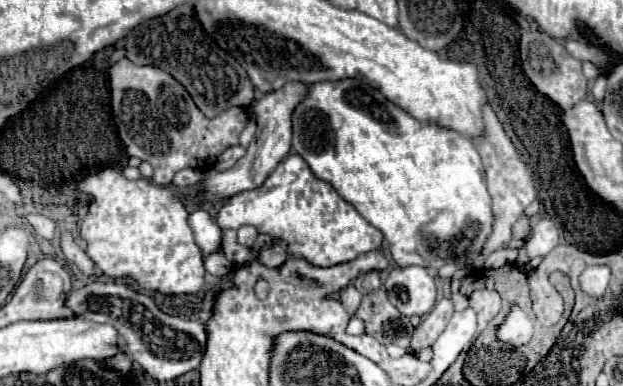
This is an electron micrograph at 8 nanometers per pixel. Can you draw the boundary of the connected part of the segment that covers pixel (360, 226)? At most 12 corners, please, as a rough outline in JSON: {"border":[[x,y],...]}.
{"border":[[299,154],[261,188],[223,200],[319,268],[379,250],[383,234]]}

